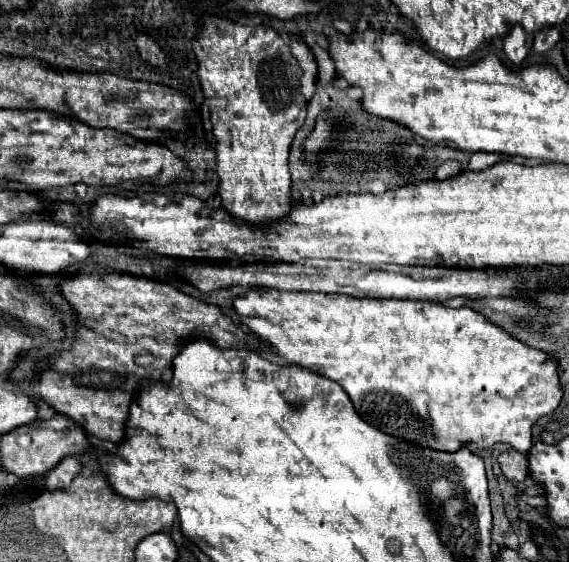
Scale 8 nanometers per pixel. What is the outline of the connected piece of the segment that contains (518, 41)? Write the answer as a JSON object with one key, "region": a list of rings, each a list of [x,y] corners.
{"region":[[[520,25],[512,27],[512,33],[508,33],[508,39],[504,39],[504,53],[514,63],[520,65],[532,49],[532,33],[524,33]]]}

